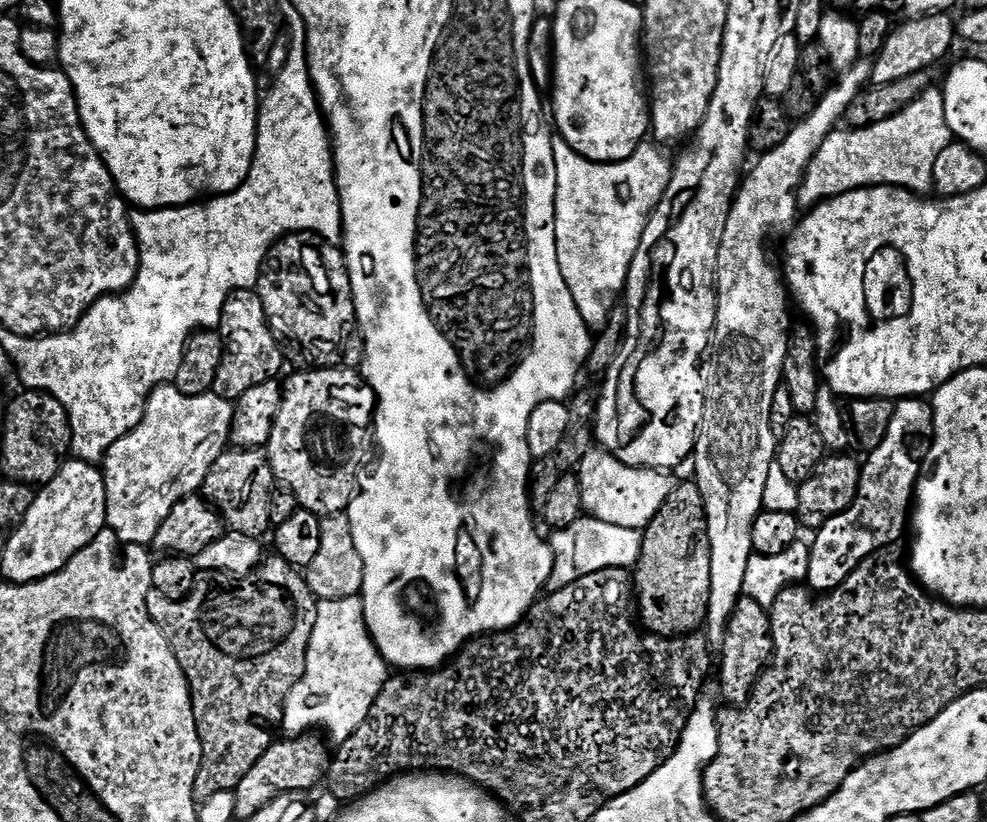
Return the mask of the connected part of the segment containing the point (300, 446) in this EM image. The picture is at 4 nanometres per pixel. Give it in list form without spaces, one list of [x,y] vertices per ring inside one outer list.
[[[339,367],[312,368],[309,372],[294,373],[288,384],[286,380],[283,385],[284,401],[274,422],[272,437],[266,445],[277,481],[294,490],[303,511],[312,512],[321,518],[347,513],[348,503],[358,491],[360,467],[368,456],[370,433],[374,428],[376,414],[376,391],[355,367]]]

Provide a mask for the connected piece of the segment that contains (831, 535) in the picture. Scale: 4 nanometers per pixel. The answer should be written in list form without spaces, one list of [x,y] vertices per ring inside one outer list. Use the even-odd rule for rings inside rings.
[[[900,398],[895,401],[890,430],[886,430],[886,438],[873,452],[867,453],[860,469],[860,485],[854,502],[842,514],[830,518],[818,529],[815,529],[816,541],[810,544],[810,566],[808,567],[807,587],[813,593],[823,594],[833,592],[842,582],[846,582],[848,575],[862,563],[870,554],[874,554],[887,544],[897,543],[904,532],[904,527],[909,527],[910,513],[914,508],[916,494],[916,481],[922,475],[922,461],[932,446],[934,434],[934,418],[932,405],[924,398]]]

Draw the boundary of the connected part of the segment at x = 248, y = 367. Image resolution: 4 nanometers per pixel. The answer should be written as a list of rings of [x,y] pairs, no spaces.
[[[255,290],[234,292],[222,310],[218,331],[224,343],[224,357],[222,358],[222,366],[218,370],[216,388],[223,395],[229,398],[239,398],[242,394],[246,394],[246,390],[251,390],[253,386],[262,386],[262,382],[277,379],[281,375],[279,373],[280,367],[284,364],[284,356],[280,353],[282,344],[268,324],[268,315],[262,306],[262,298],[259,292]]]

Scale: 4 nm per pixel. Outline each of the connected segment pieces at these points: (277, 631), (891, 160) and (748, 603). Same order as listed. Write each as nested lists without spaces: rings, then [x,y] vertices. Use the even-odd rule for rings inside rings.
[[[200,578],[197,579],[194,590],[184,600],[171,600],[166,598],[166,594],[158,594],[155,591],[152,591],[146,598],[150,618],[154,618],[154,622],[164,631],[164,637],[170,642],[170,646],[186,674],[188,687],[192,690],[192,705],[196,715],[198,734],[200,735],[200,741],[202,741],[201,769],[198,770],[193,794],[200,802],[214,794],[231,792],[236,789],[238,782],[242,782],[242,778],[246,778],[246,774],[250,774],[254,762],[258,762],[258,758],[262,758],[262,754],[266,754],[266,750],[273,744],[274,735],[272,736],[272,731],[281,727],[286,698],[290,694],[290,690],[294,690],[294,686],[300,681],[306,670],[306,654],[310,646],[310,638],[314,634],[314,622],[318,618],[318,610],[316,609],[318,601],[316,595],[310,590],[310,586],[296,588],[296,604],[217,604],[221,589],[220,584],[211,584],[210,581]]]
[[[934,86],[910,102],[906,110],[894,114],[894,118],[874,126],[845,129],[832,131],[809,162],[797,194],[801,209],[813,208],[830,197],[875,184],[894,185],[917,194],[931,193],[938,154],[954,140],[946,122],[943,91]]]
[[[744,594],[734,606],[732,617],[729,619],[728,628],[725,630],[724,642],[719,649],[720,668],[718,664],[719,695],[732,706],[743,706],[748,703],[749,696],[756,688],[765,668],[769,667],[772,658],[772,618],[767,607],[764,608],[756,600],[751,600],[751,595]]]

